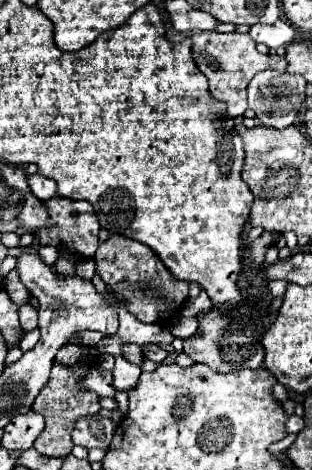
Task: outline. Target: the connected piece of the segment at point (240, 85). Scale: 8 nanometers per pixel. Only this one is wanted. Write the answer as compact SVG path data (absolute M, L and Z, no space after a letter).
M190 31L186 33L192 37L192 55L198 69L208 77L210 95L222 103L226 103L228 117L244 115L246 111L246 87L250 79L264 69L286 71L286 59L280 55L262 55L256 51L256 43L242 33L218 33L218 31Z

